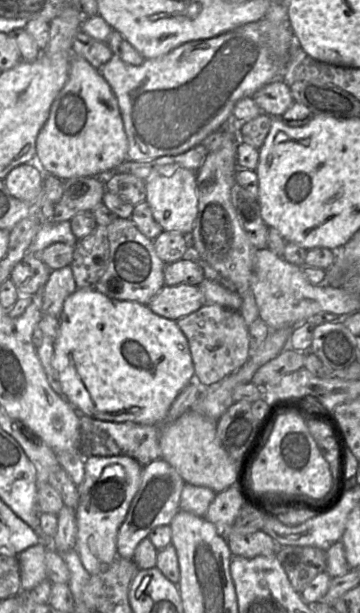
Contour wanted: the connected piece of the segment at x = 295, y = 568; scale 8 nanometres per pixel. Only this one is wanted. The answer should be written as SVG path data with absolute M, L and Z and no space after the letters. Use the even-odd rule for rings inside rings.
M282 546L276 557L292 587L301 593L313 578L325 571L326 550L311 546Z

